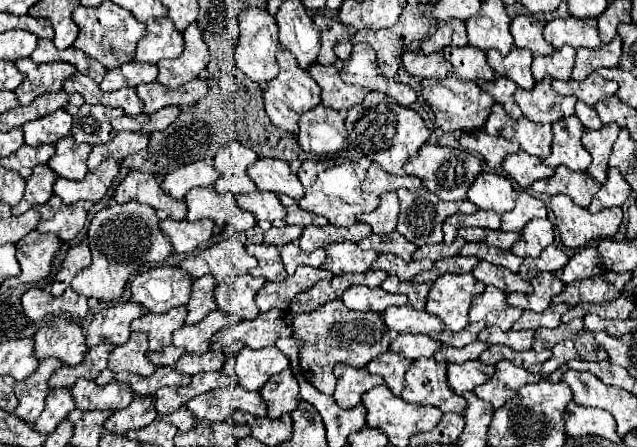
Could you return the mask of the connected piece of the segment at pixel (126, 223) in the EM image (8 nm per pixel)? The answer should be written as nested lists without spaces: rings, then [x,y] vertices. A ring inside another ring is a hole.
[[[136,201],[98,211],[88,227],[88,243],[92,265],[72,279],[72,289],[84,297],[96,297],[100,301],[120,299],[130,275],[162,263],[172,253],[170,239],[158,229],[156,211]]]

